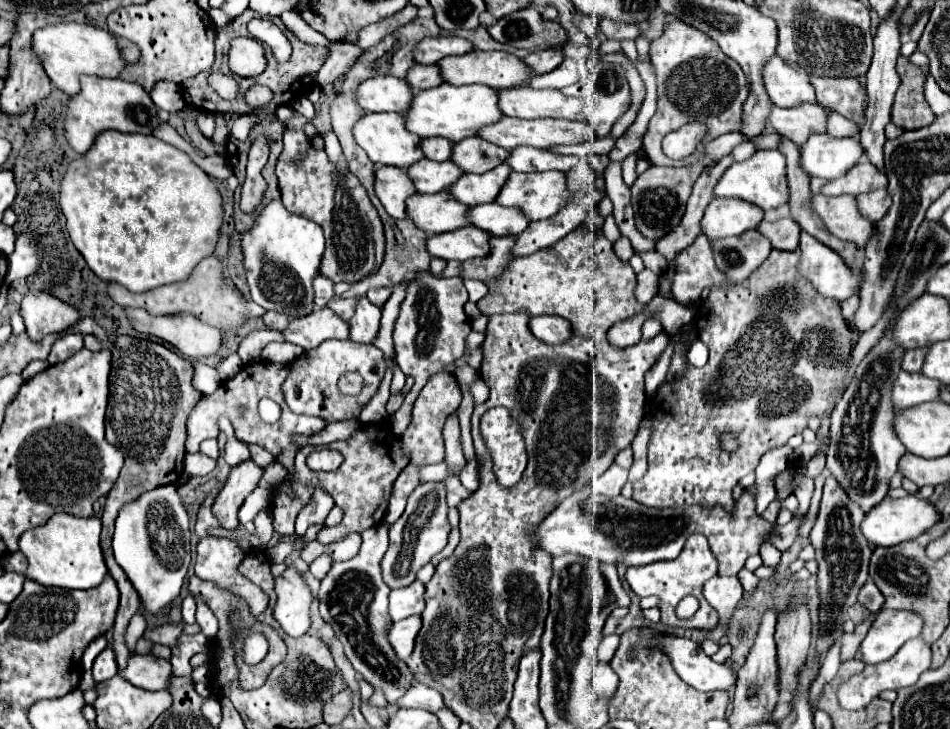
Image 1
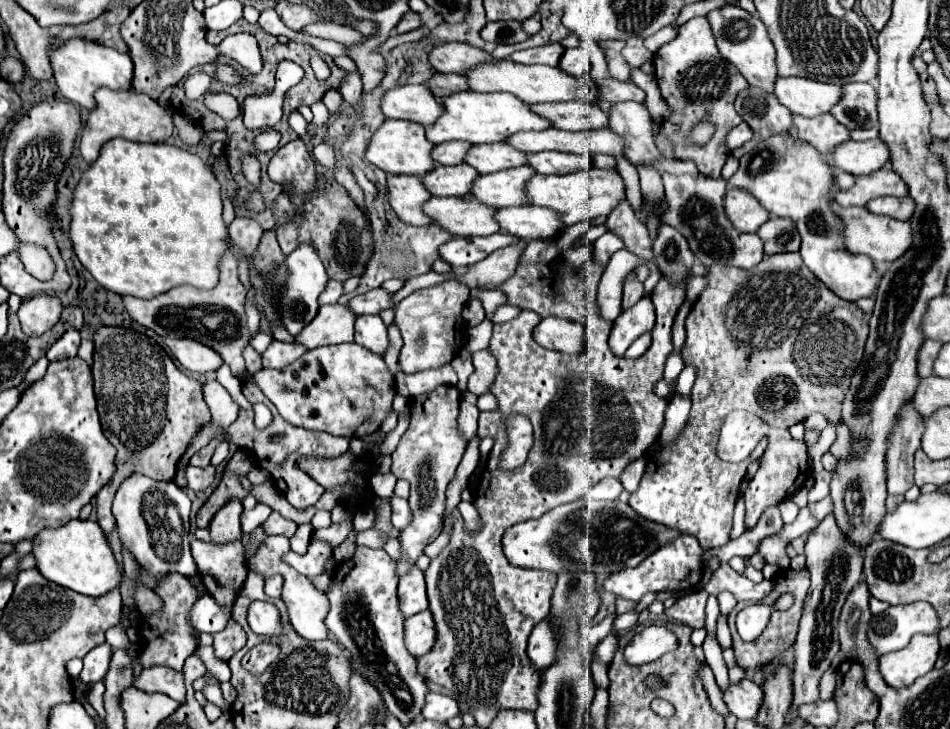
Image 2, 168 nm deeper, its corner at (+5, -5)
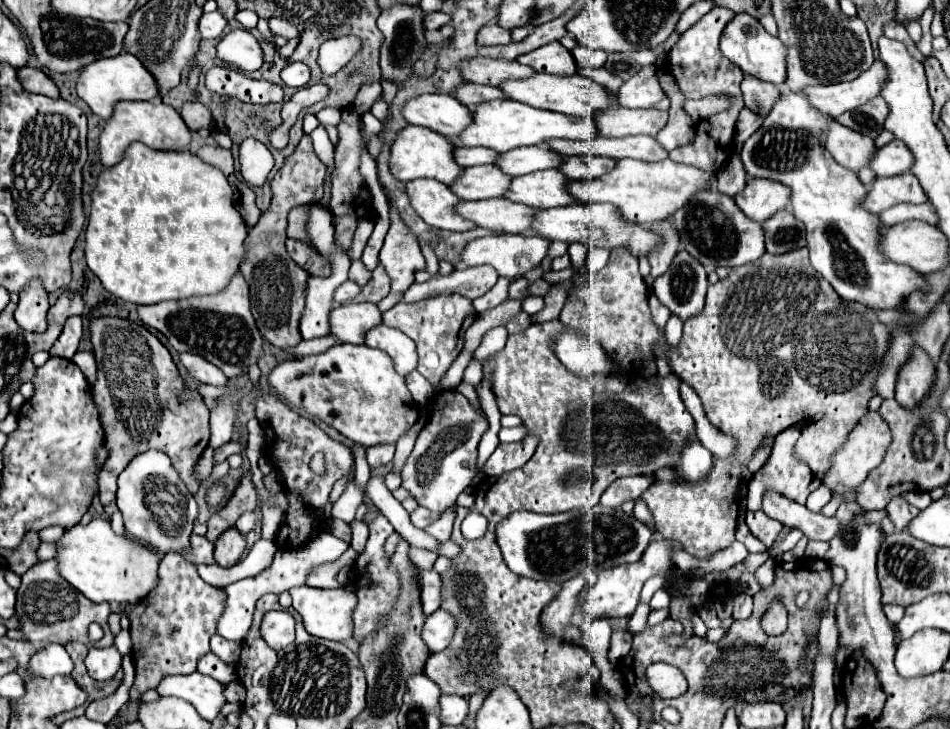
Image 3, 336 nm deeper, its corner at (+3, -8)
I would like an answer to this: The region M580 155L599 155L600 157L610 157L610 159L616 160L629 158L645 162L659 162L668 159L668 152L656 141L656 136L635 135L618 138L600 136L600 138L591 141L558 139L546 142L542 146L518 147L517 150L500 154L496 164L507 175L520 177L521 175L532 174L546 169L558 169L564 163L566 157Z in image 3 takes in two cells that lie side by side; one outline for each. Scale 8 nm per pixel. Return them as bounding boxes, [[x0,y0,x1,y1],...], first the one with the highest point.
[[546,135,668,162],[496,145,566,177]]

